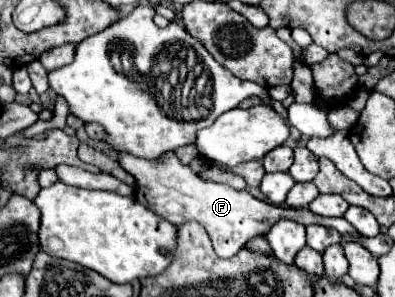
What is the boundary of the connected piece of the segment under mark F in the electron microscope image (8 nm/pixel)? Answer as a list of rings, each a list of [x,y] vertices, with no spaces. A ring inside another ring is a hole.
[[[175,151],[163,153],[161,157],[157,157],[157,161],[145,161],[145,159],[133,157],[131,153],[117,153],[117,161],[127,169],[127,173],[131,173],[137,179],[137,189],[135,189],[137,201],[153,209],[163,219],[173,221],[175,225],[181,225],[189,219],[201,223],[211,237],[215,253],[223,259],[239,253],[249,239],[265,235],[273,227],[273,223],[277,223],[279,219],[293,219],[303,225],[311,225],[311,223],[325,225],[325,227],[337,229],[341,235],[355,233],[355,229],[343,217],[331,219],[331,217],[315,215],[311,209],[291,209],[291,207],[271,205],[267,201],[255,199],[245,189],[237,191],[229,185],[205,181],[189,165],[183,165],[179,157],[175,155]]]

